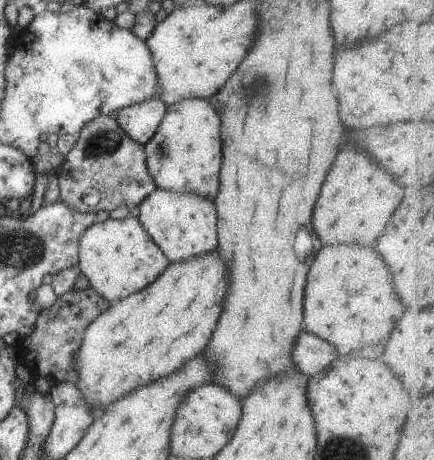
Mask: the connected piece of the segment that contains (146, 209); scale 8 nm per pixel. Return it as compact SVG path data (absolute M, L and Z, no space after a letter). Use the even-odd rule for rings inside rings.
M156 186L138 204L136 219L170 263L209 252L217 244L213 201L190 192L175 192Z

